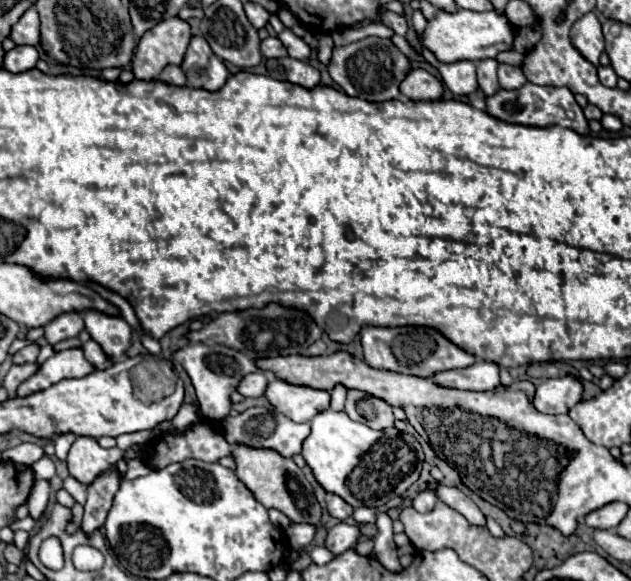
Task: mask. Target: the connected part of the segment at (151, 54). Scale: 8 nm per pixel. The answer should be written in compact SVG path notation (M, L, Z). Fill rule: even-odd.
M180 17L160 21L154 29L148 29L138 41L132 57L132 71L136 79L158 79L166 65L180 65L190 37L190 25Z

